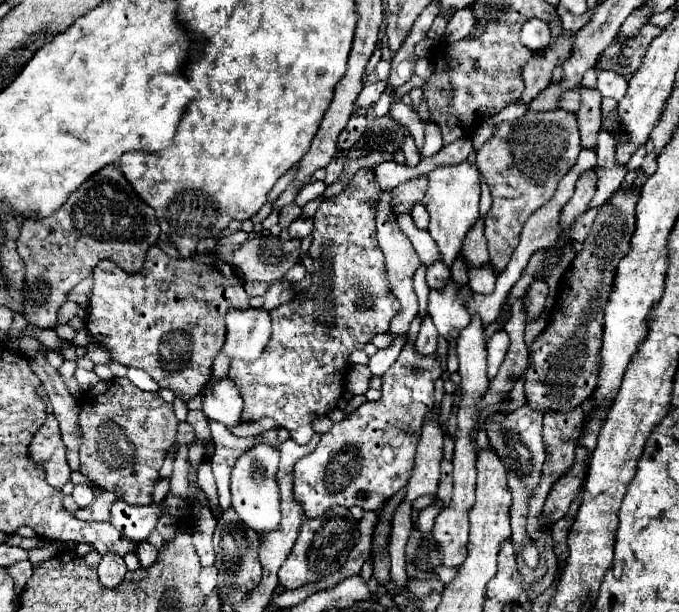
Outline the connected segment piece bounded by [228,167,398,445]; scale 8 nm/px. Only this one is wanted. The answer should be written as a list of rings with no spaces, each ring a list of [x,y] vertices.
[[[364,167],[354,175],[342,193],[322,201],[318,213],[314,215],[314,241],[308,251],[314,261],[312,285],[306,293],[302,293],[300,301],[300,307],[306,309],[306,315],[298,317],[298,301],[292,301],[292,309],[290,303],[280,305],[270,313],[272,337],[262,355],[256,361],[232,361],[230,365],[228,375],[242,391],[242,417],[246,417],[246,423],[272,417],[278,429],[286,429],[290,433],[290,439],[294,439],[298,445],[306,445],[316,433],[314,417],[328,415],[328,411],[334,409],[336,401],[344,393],[346,373],[352,365],[350,353],[354,349],[364,349],[364,345],[370,343],[374,335],[386,333],[386,329],[390,329],[390,317],[398,313],[398,301],[394,301],[394,293],[390,293],[384,257],[376,241],[376,211],[372,201],[378,201],[380,193],[382,189],[376,183],[374,169]]]

